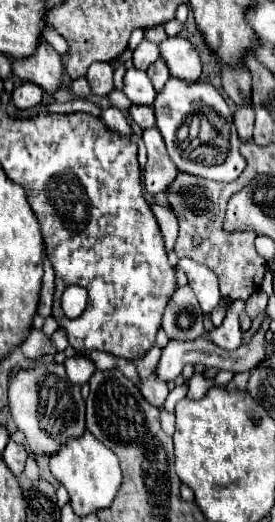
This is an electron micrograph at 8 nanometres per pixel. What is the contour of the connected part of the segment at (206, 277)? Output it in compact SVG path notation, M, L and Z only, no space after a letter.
M180 259L178 263L186 275L188 275L188 285L192 287L192 291L196 293L200 307L204 313L210 313L218 303L220 303L220 289L218 289L218 279L214 277L214 273L202 265L196 263L192 259Z

